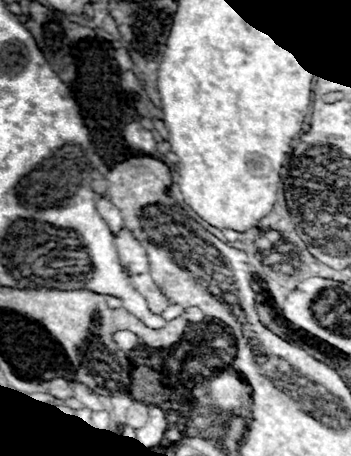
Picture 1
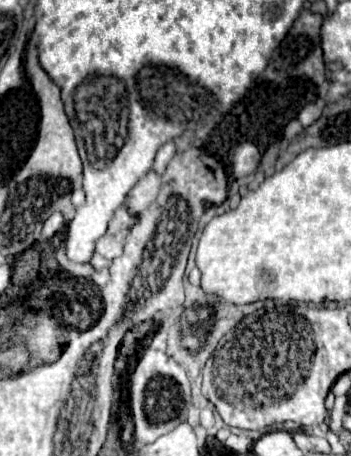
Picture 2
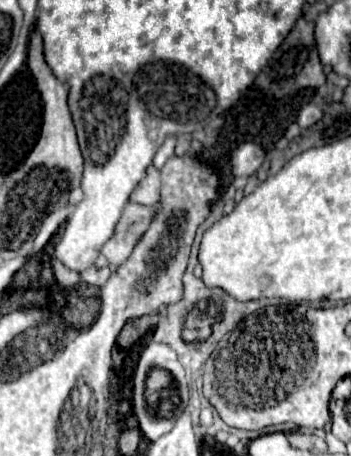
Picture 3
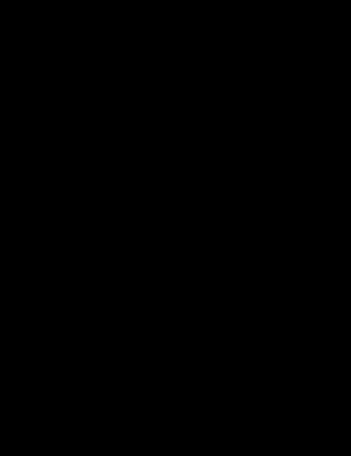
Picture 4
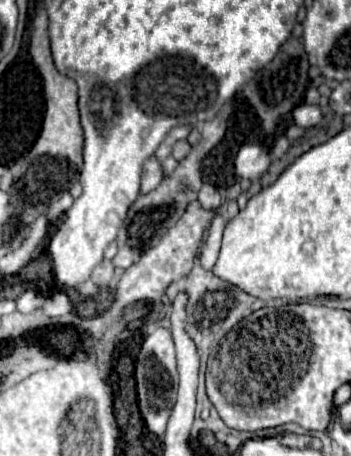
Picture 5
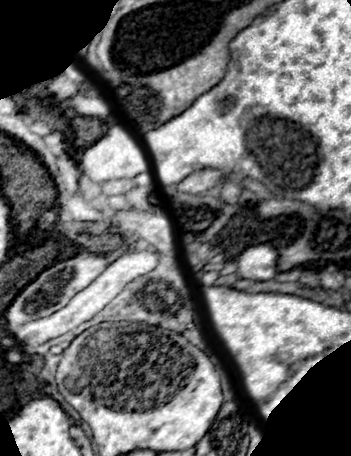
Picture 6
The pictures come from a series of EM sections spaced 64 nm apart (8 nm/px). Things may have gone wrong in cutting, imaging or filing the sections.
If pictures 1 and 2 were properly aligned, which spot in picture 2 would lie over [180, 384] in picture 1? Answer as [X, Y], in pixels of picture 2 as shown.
[34, 293]

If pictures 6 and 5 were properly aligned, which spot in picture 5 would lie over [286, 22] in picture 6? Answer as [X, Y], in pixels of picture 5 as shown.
[71, 6]

